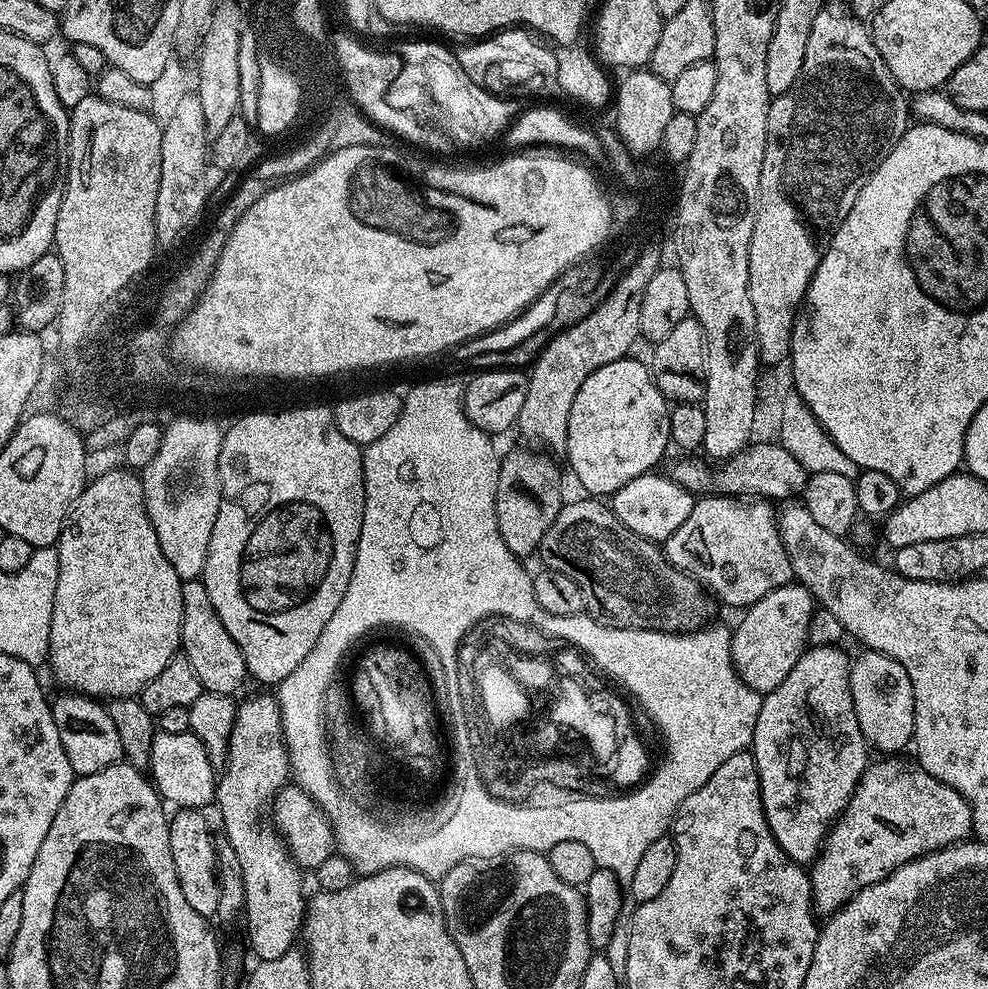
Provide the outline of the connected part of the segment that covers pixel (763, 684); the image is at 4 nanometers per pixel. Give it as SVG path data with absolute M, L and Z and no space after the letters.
M799 582L783 584L747 608L736 632L734 628L730 636L732 664L746 686L761 694L782 686L782 678L794 670L798 658L806 651L813 611L814 597Z

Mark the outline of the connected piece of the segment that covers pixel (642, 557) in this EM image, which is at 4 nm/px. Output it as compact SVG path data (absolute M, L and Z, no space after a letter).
M596 498L565 503L556 513L550 530L542 538L538 549L543 567L558 570L566 578L578 582L578 590L584 595L587 615L598 622L615 628L649 628L655 632L697 632L705 627L712 616L711 595L686 572L680 572L664 556L664 549L655 540L647 540L630 530L612 513L607 503Z

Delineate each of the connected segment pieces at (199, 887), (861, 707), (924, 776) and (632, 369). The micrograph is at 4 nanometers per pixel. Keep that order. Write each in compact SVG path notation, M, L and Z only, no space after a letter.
M182 808L171 813L168 821L170 830L170 854L174 854L174 870L178 874L178 886L182 886L182 895L186 902L190 902L193 910L198 914L212 918L218 910L218 898L220 897L220 873L216 867L216 851L212 845L214 832L208 829L208 820L205 813L198 808Z
M871 650L861 651L861 656L851 661L848 677L850 690L854 698L854 710L858 714L858 726L864 735L864 741L880 754L900 754L904 747L913 743L914 737L914 698L908 672L894 658L883 656L881 652Z
M880 758L877 764L876 761L869 763L860 775L858 786L854 789L844 811L824 837L819 855L811 862L812 906L821 917L831 916L866 886L885 880L891 872L898 870L906 862L969 839L972 832L972 811L962 798L962 794L958 794L953 788L931 776L919 763L911 759L910 761L900 759L904 758Z
M632 359L615 360L594 370L594 374L582 382L582 390L578 390L574 406L570 406L566 457L577 482L588 491L585 493L596 498L611 497L613 492L626 486L626 482L634 482L634 478L653 471L664 451L670 448L669 401L657 386L649 365Z

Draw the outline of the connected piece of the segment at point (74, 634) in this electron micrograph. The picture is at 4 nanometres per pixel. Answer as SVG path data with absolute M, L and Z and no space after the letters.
M120 467L110 470L101 477L94 478L93 480L85 483L82 494L78 494L78 498L70 506L70 510L64 519L64 525L60 531L60 538L56 541L56 553L58 554L58 590L54 590L54 614L50 622L50 646L48 647L47 663L52 664L52 676L61 684L61 689L71 690L93 698L115 698L118 696L131 696L133 698L139 697L141 690L145 688L150 682L154 682L154 678L158 678L158 674L162 674L162 670L172 657L177 655L180 648L180 631L182 630L182 582L178 578L178 574L174 574L174 566L170 566L170 562L166 562L166 554L162 554L162 546L158 546L158 534L154 534L154 526L150 522L150 514L146 510L146 502L144 501L144 481L135 471L129 470L127 467Z

